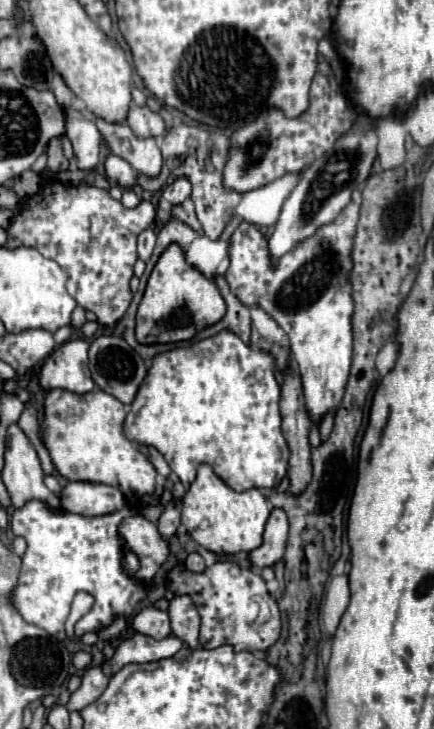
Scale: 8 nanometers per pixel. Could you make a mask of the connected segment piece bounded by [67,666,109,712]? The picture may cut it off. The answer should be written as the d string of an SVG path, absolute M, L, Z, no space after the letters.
M89 666L83 672L83 680L81 686L71 694L69 702L67 702L67 710L83 710L85 706L93 704L105 690L105 686L109 684L109 676L105 676L101 672L99 666Z

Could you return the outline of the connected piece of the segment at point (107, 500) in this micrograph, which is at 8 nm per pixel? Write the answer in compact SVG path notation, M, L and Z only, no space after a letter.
M69 482L61 494L61 506L65 506L65 510L73 510L73 514L105 516L113 510L121 510L121 506L125 506L125 498L113 486Z

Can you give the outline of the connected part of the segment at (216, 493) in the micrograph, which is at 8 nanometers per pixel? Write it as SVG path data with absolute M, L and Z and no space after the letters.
M201 464L197 468L197 478L193 480L181 502L181 524L187 528L191 538L205 550L211 550L215 554L237 554L251 552L261 546L263 528L271 512L267 498L261 494L261 490L251 488L245 492L235 492L213 472L209 464Z

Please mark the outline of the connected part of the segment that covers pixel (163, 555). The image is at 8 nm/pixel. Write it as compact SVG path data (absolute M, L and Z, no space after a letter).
M129 516L121 522L121 538L125 538L125 550L137 554L141 566L135 574L137 582L151 582L159 566L167 560L169 544L157 532L157 526L143 516Z

